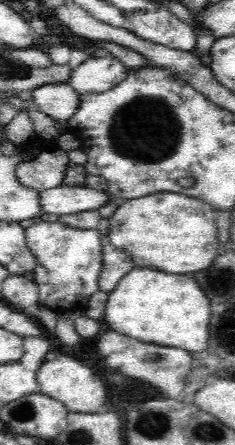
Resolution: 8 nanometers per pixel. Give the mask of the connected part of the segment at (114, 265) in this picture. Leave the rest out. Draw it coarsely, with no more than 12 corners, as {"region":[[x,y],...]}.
{"region":[[104,242],[100,291],[116,290],[136,266],[128,254]]}

